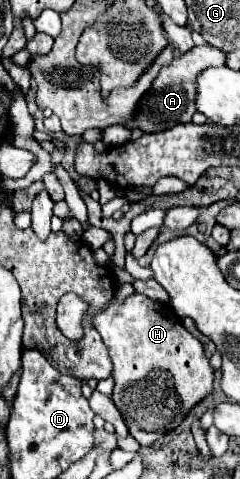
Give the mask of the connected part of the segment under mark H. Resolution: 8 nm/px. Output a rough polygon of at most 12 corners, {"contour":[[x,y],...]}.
{"contour":[[113,298],[93,326],[111,400],[153,446],[213,392],[167,304]]}

